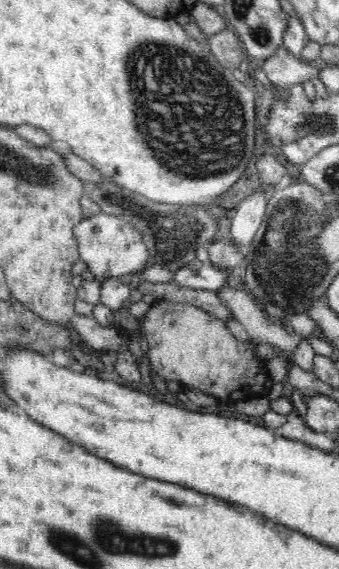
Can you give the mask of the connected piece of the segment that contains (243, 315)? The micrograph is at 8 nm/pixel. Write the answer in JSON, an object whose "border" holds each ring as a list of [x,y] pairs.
{"border":[[[220,286],[216,292],[225,307],[244,326],[250,342],[269,343],[276,352],[292,357],[301,341],[300,335],[288,334],[279,323],[269,323],[268,315],[254,303],[244,287],[237,289]]]}

